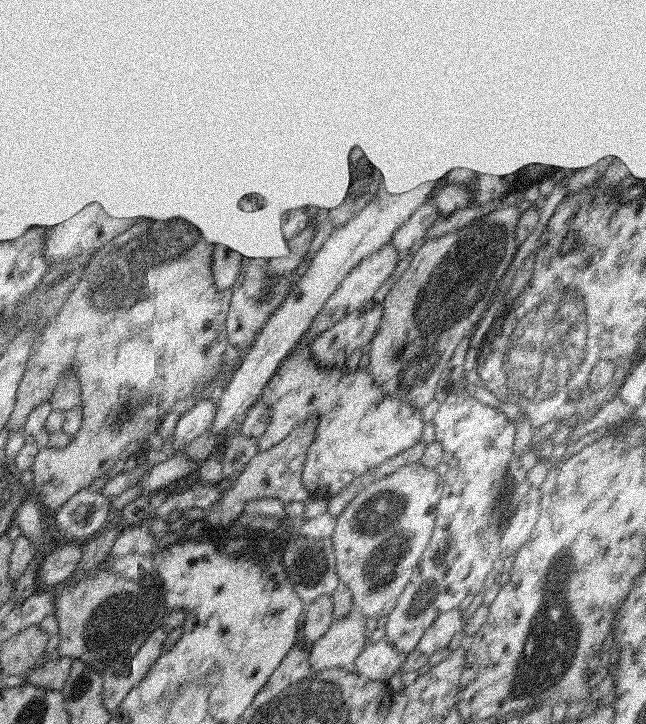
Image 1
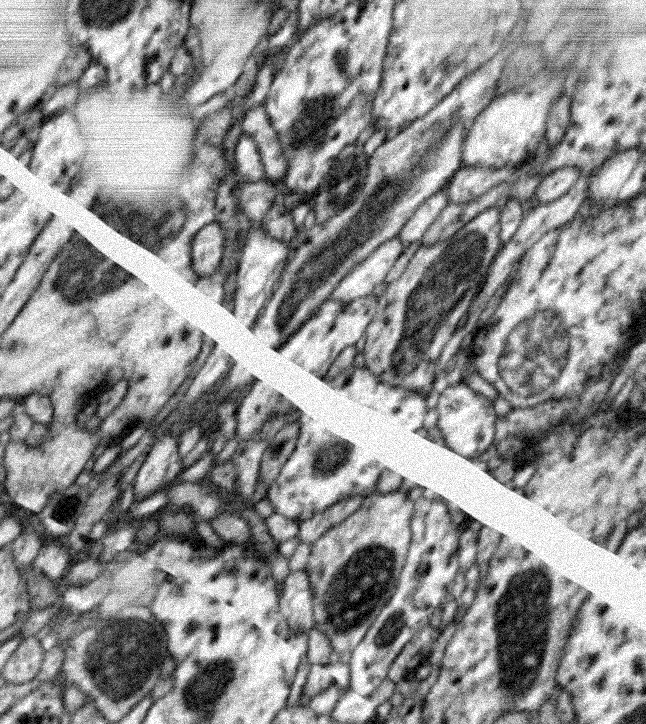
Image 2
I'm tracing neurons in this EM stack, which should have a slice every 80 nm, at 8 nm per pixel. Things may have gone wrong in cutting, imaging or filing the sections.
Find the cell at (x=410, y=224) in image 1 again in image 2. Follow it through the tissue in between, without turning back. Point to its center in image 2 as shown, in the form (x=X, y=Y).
(x=414, y=229)

